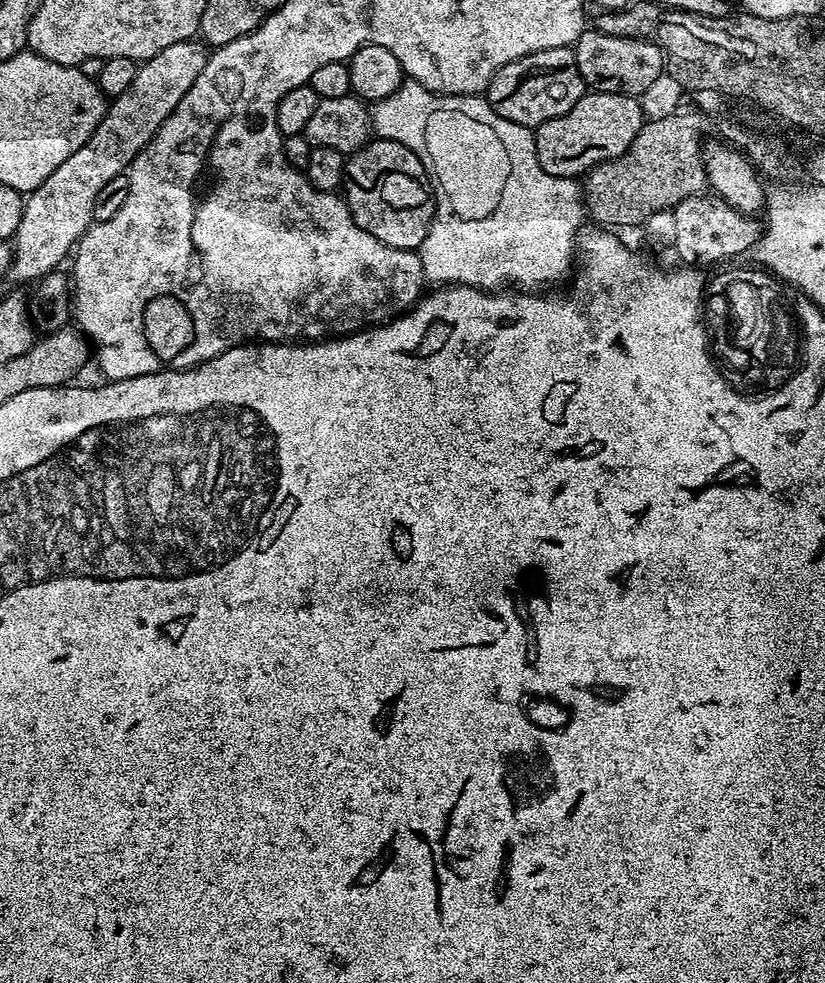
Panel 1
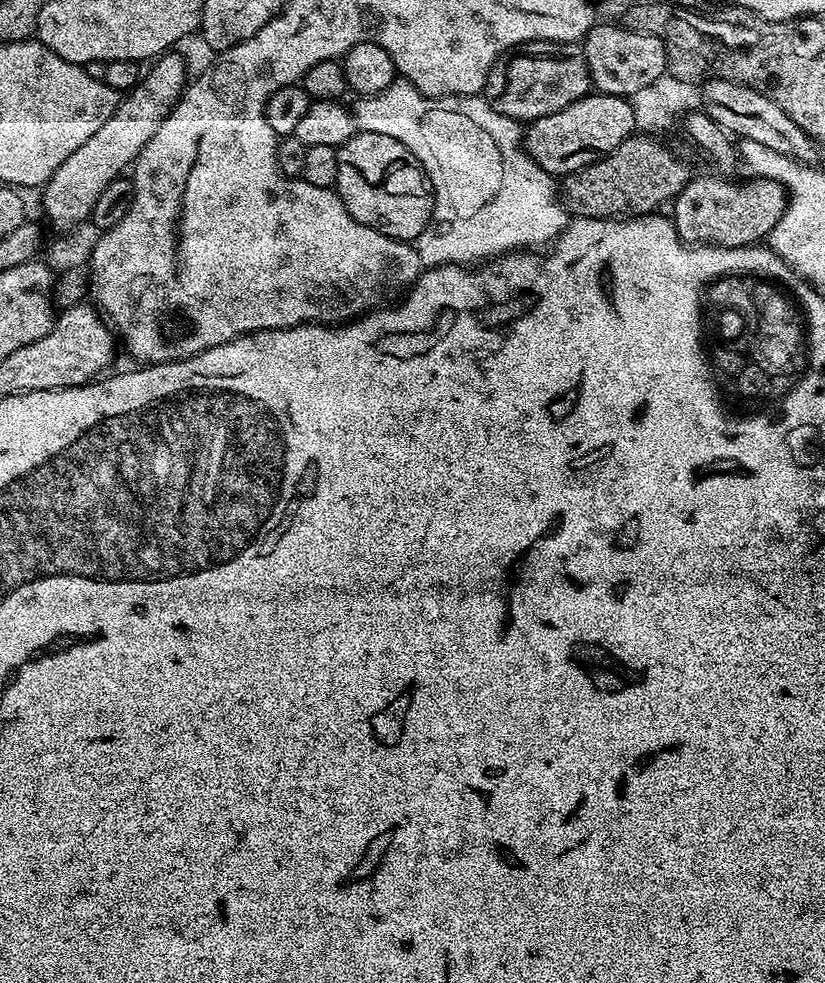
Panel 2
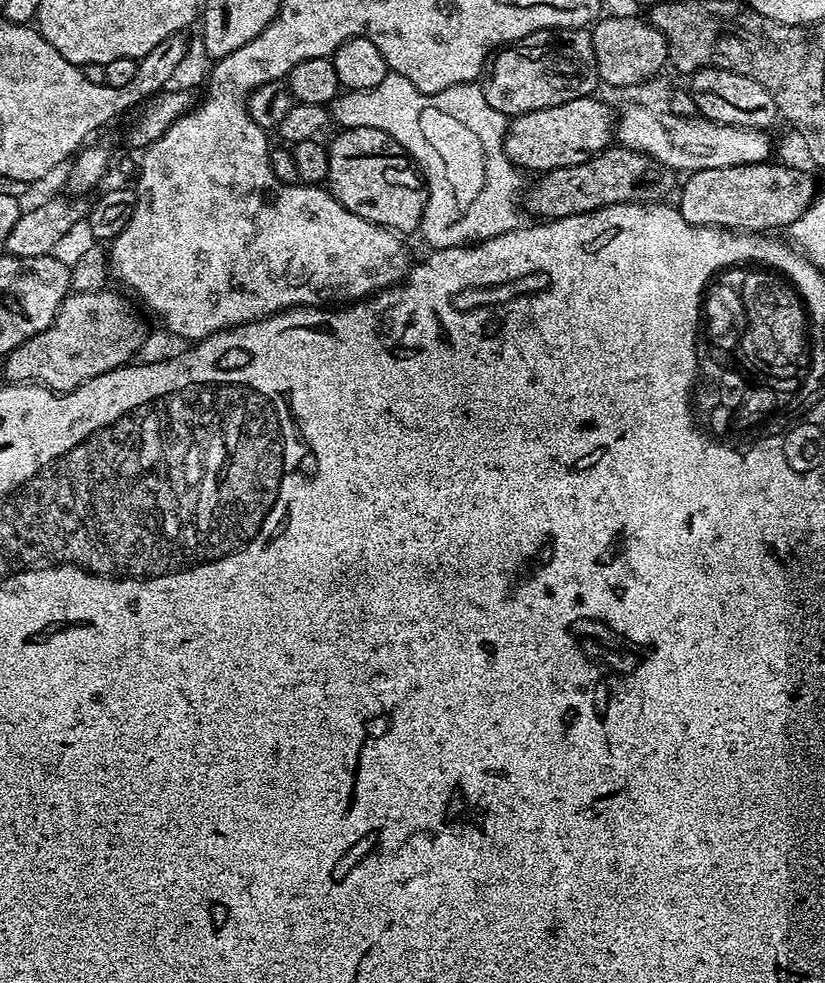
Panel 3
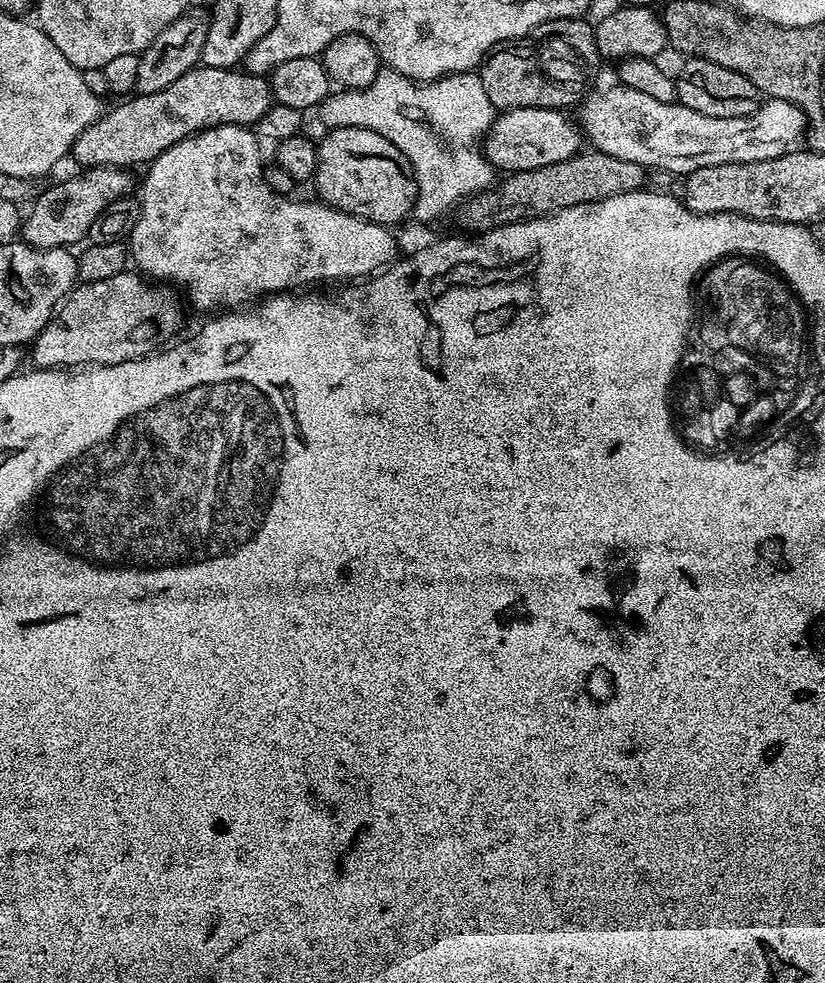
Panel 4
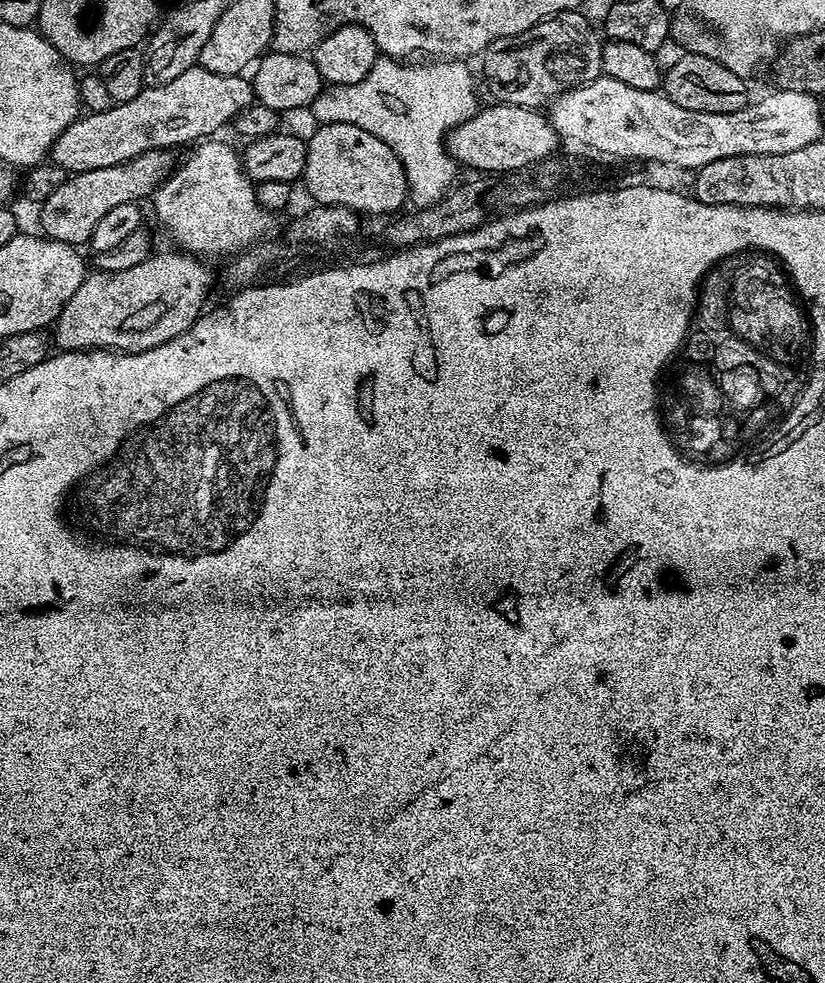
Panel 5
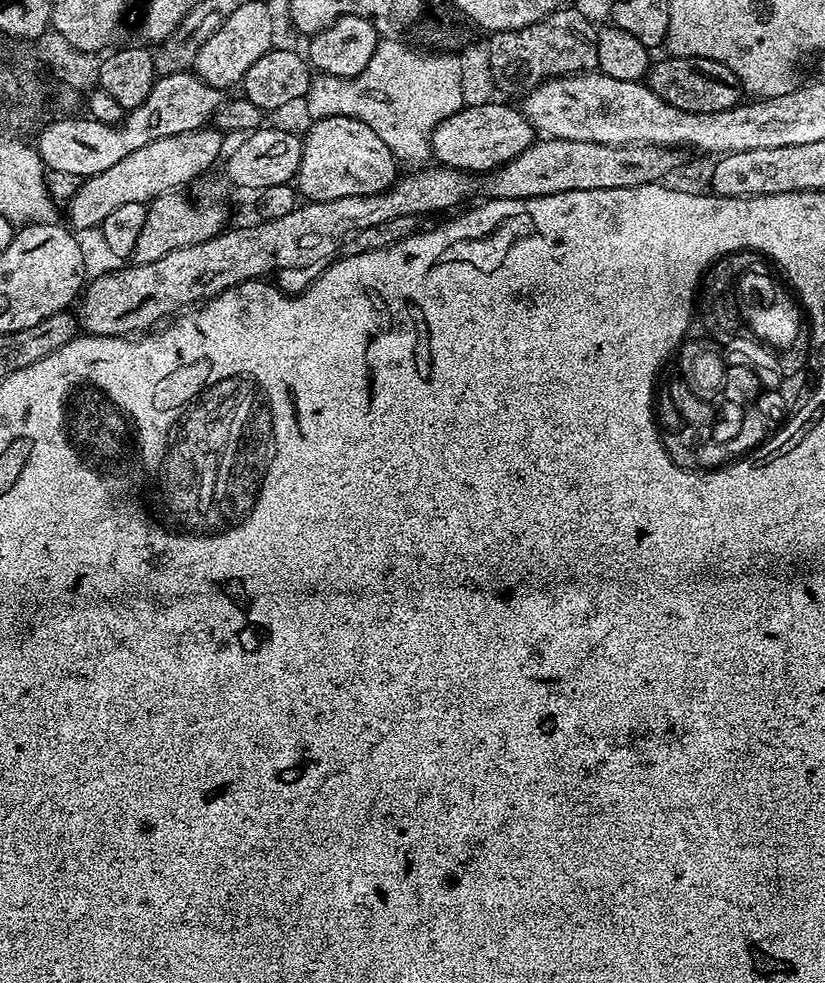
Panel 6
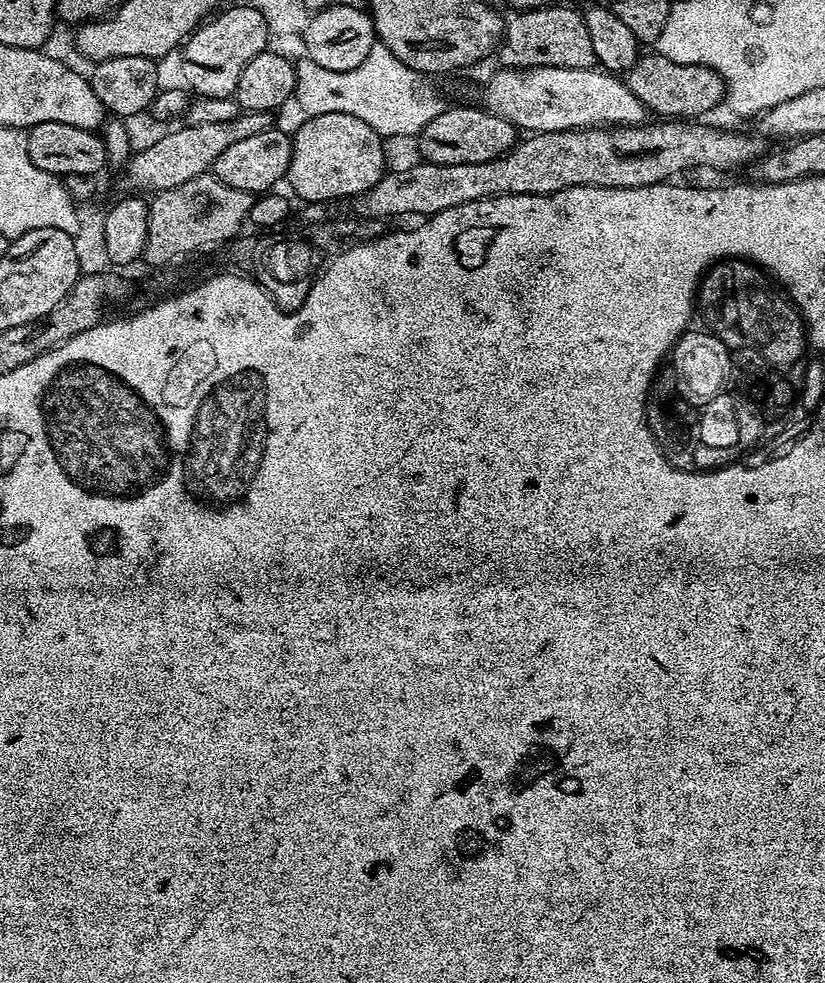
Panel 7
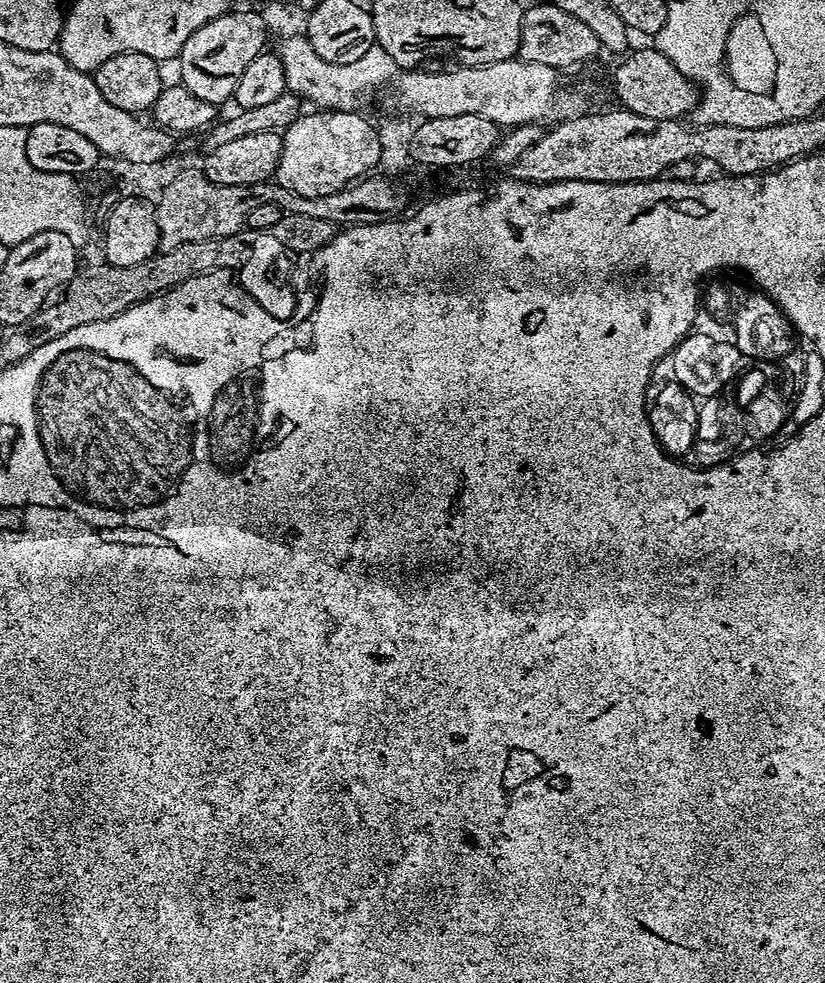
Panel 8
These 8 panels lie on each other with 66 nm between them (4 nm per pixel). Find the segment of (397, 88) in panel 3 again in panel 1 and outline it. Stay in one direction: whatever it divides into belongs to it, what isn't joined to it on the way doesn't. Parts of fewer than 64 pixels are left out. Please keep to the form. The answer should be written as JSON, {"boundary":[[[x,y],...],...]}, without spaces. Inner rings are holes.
{"boundary":[[[405,79],[403,84],[398,86],[398,90],[394,90],[394,94],[390,94],[390,98],[382,98],[381,100],[375,101],[371,105],[370,115],[372,118],[372,131],[375,133],[377,137],[381,140],[393,140],[394,142],[398,142],[402,146],[406,146],[406,150],[410,150],[414,153],[415,156],[419,158],[422,162],[422,166],[428,172],[428,178],[432,181],[432,191],[436,198],[436,217],[432,220],[432,225],[430,226],[430,230],[426,234],[426,238],[421,242],[420,247],[418,249],[420,253],[420,261],[422,262],[422,270],[424,271],[425,281],[431,282],[433,280],[433,285],[436,286],[451,286],[453,284],[465,284],[467,288],[478,288],[481,290],[504,290],[509,286],[515,286],[520,290],[544,290],[547,284],[556,284],[560,279],[563,278],[564,275],[568,272],[568,267],[573,267],[574,264],[574,253],[578,248],[578,237],[585,227],[586,224],[586,209],[584,206],[584,193],[582,191],[581,185],[577,183],[575,179],[571,176],[555,176],[554,174],[546,174],[544,172],[544,167],[542,166],[542,162],[538,158],[538,150],[536,149],[536,137],[534,135],[533,129],[527,128],[526,126],[522,126],[518,122],[510,122],[506,118],[502,118],[498,114],[494,114],[494,110],[488,104],[487,99],[483,95],[478,96],[440,96],[436,92],[431,92],[430,90],[426,90],[424,87],[417,82],[417,80]]]}

